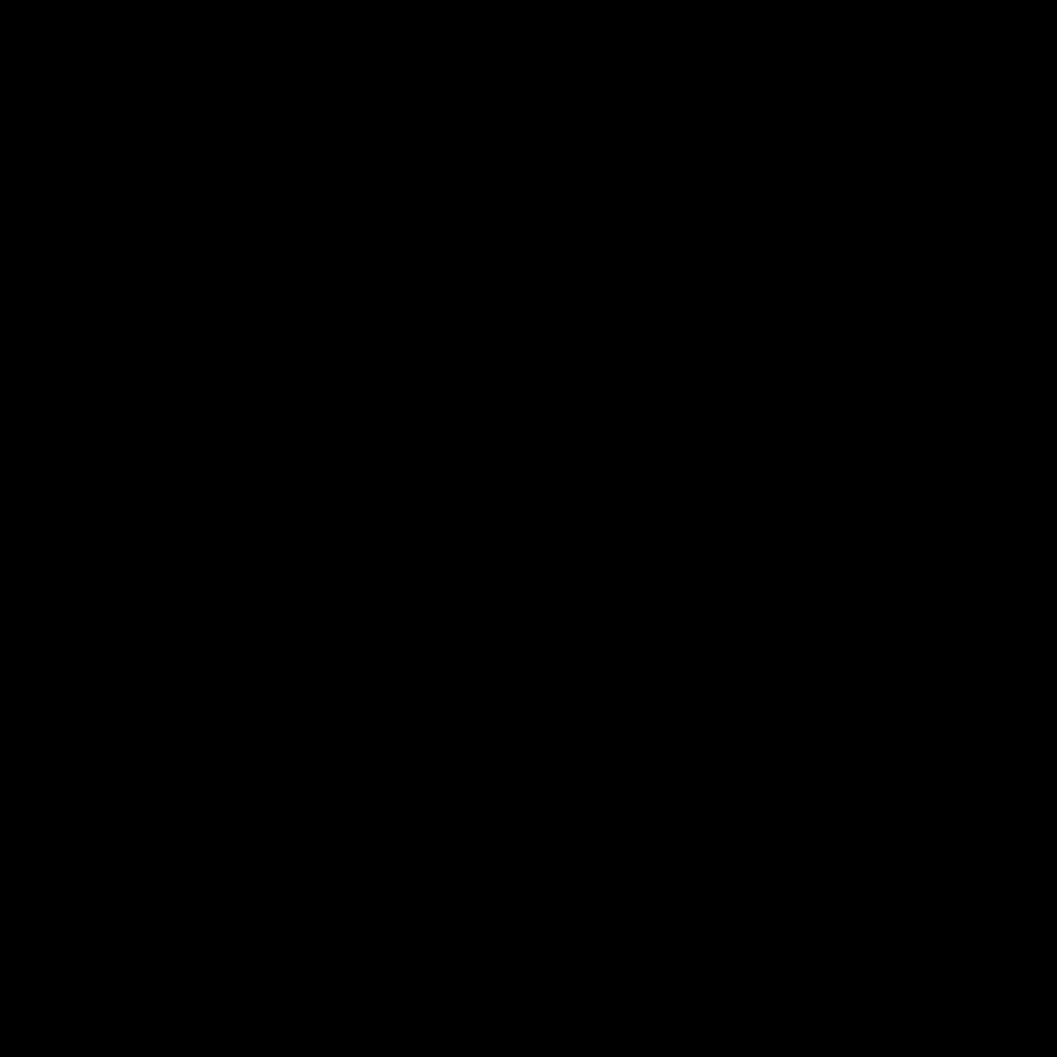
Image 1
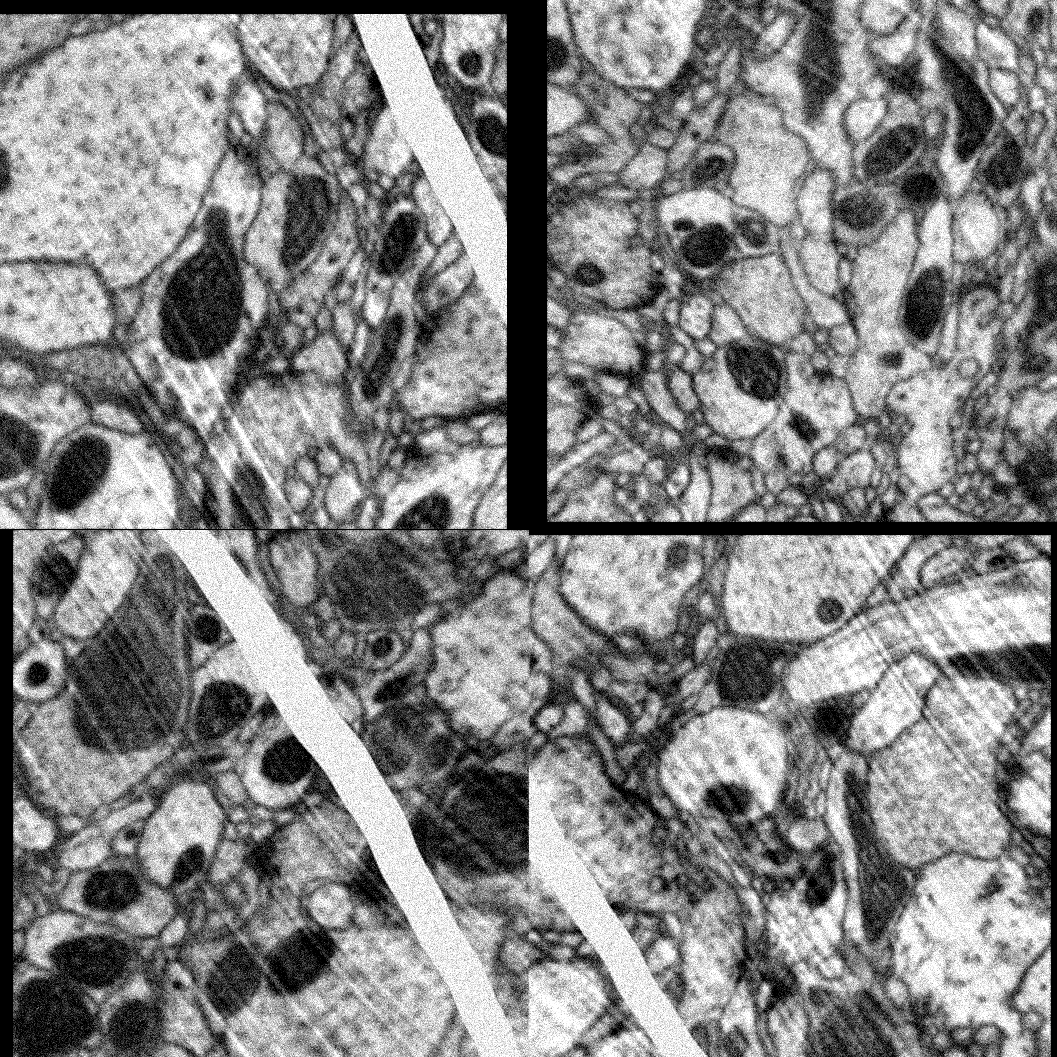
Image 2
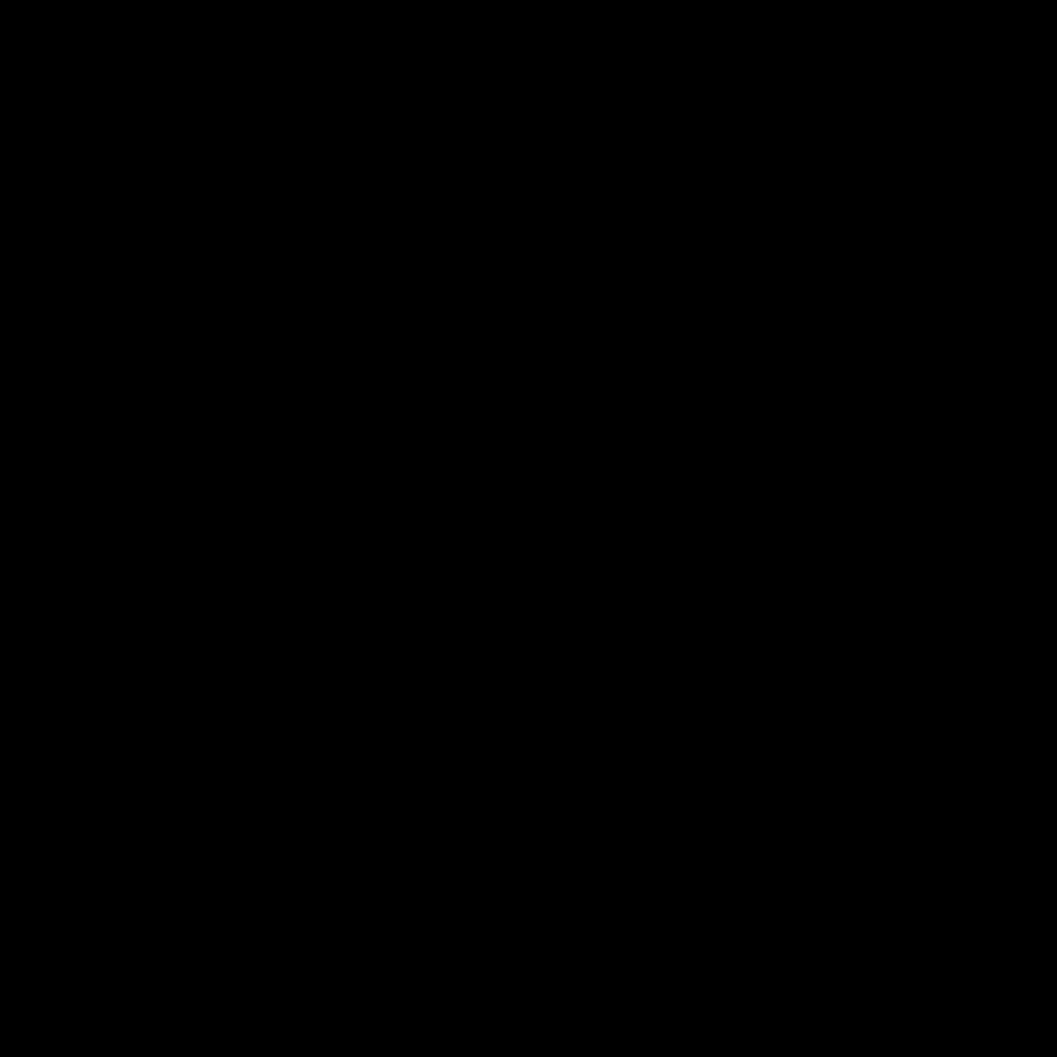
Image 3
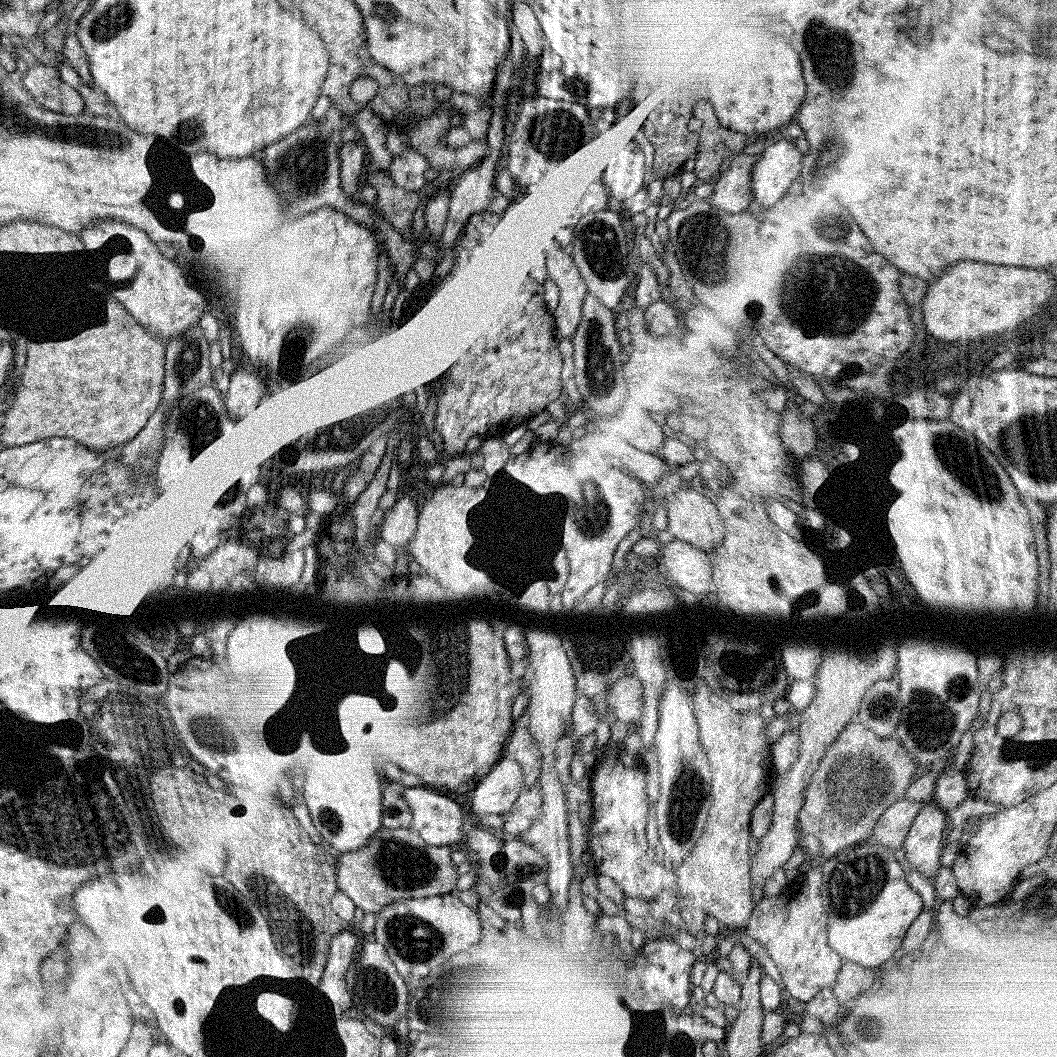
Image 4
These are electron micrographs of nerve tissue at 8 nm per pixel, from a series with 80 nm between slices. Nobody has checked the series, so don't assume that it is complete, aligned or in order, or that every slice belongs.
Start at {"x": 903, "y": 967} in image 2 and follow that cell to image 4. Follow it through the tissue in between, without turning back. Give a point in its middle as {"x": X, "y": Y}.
{"x": 30, "y": 490}

